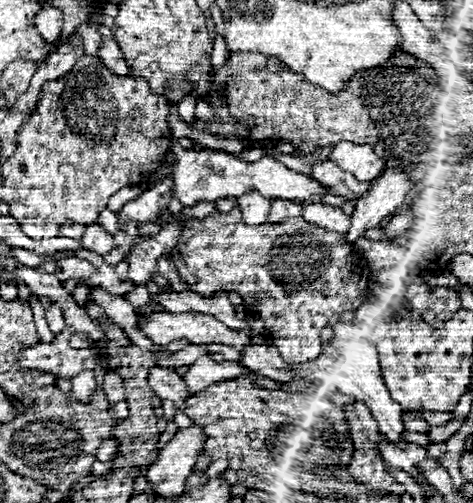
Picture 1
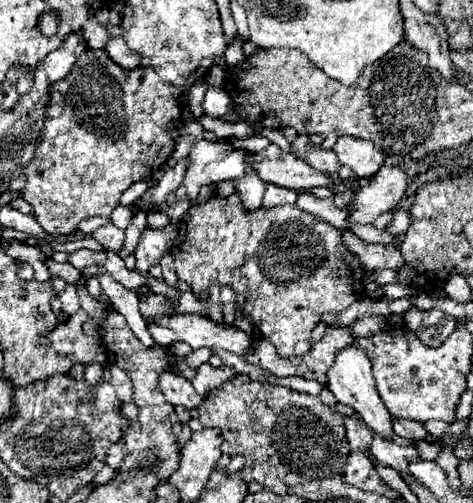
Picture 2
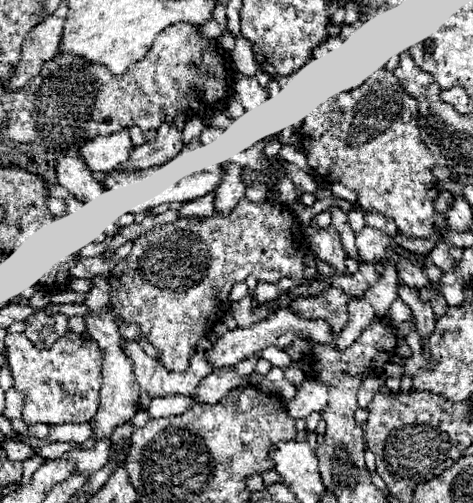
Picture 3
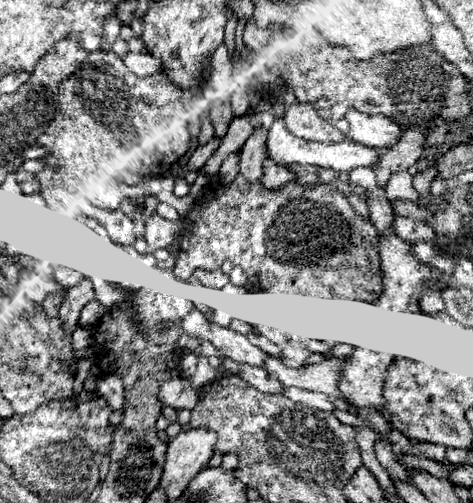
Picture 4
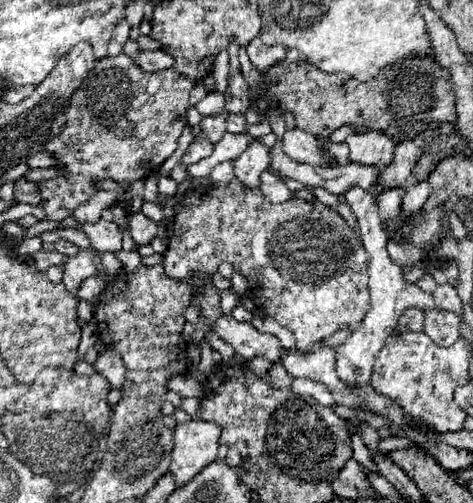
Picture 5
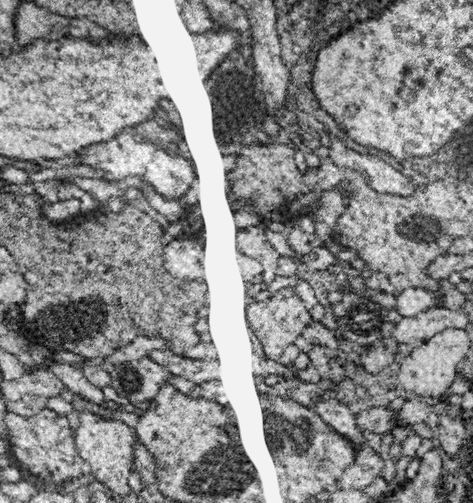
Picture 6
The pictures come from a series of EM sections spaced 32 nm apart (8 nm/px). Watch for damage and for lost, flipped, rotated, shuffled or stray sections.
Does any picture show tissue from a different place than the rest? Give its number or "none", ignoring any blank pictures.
6

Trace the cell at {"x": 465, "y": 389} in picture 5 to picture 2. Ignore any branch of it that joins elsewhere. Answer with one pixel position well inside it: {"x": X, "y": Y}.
{"x": 465, "y": 407}

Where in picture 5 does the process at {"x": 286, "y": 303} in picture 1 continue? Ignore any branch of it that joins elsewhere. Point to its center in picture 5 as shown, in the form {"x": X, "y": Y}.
{"x": 307, "y": 269}

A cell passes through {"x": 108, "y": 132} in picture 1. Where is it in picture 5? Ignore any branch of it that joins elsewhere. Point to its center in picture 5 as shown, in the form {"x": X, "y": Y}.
{"x": 122, "y": 125}

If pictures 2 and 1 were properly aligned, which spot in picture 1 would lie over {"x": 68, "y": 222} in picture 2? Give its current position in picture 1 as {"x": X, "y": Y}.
{"x": 48, "y": 225}

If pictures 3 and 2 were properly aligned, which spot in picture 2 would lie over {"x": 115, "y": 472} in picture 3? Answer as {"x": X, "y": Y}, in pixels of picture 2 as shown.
{"x": 362, "y": 455}

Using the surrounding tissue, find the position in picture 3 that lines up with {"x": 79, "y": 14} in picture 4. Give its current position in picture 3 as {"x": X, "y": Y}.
{"x": 378, "y": 6}

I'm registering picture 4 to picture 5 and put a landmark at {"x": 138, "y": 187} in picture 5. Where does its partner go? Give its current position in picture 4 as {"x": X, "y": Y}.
{"x": 155, "y": 186}

